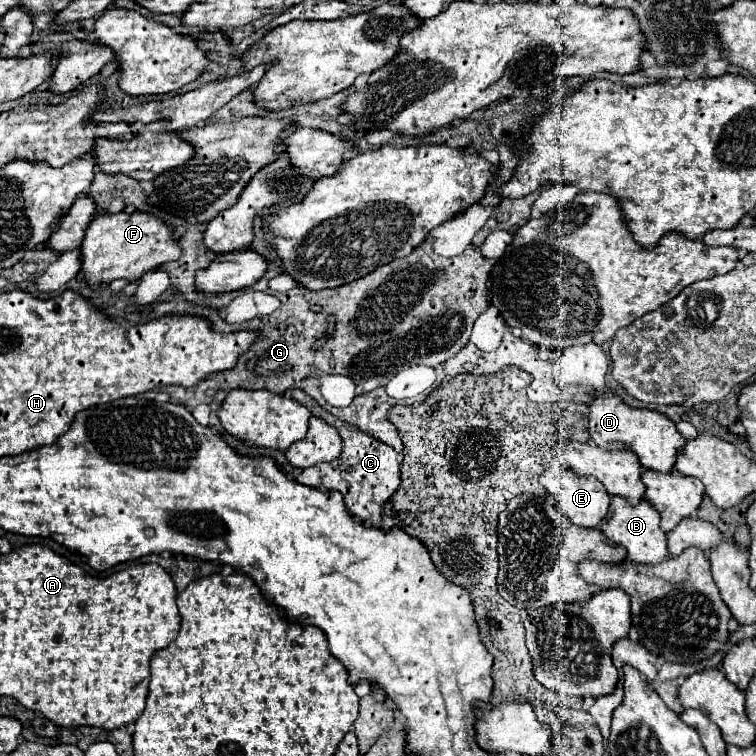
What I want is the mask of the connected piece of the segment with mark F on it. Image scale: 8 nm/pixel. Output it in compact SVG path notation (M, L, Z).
M123 210L117 214L107 212L93 218L81 244L81 256L83 256L81 270L89 284L113 282L117 278L127 278L133 282L139 280L145 272L177 260L177 256L181 256L181 248L177 248L173 228L167 226L161 218L147 212L127 214Z

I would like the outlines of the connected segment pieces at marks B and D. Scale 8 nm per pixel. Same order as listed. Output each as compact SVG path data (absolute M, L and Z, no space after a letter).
M611 496L609 504L609 514L605 520L601 520L599 530L605 532L605 536L613 544L621 544L627 548L627 558L633 562L643 562L643 564L657 564L669 556L667 552L667 538L665 532L661 532L661 514L657 508L649 506L647 500L639 500L639 504L629 504L629 500L621 500L621 496Z
M611 390L589 396L587 406L589 406L589 436L597 446L601 446L603 450L617 448L633 450L639 456L641 466L657 472L669 472L673 468L677 452L685 446L685 438L679 434L679 430L667 416L649 408L633 408Z

